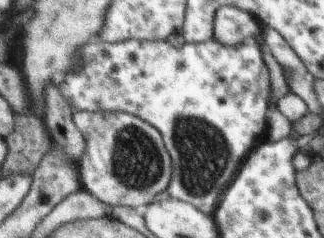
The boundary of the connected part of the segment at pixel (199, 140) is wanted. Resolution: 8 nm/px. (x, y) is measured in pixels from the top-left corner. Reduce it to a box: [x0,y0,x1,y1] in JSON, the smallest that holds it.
[60,38,271,216]

